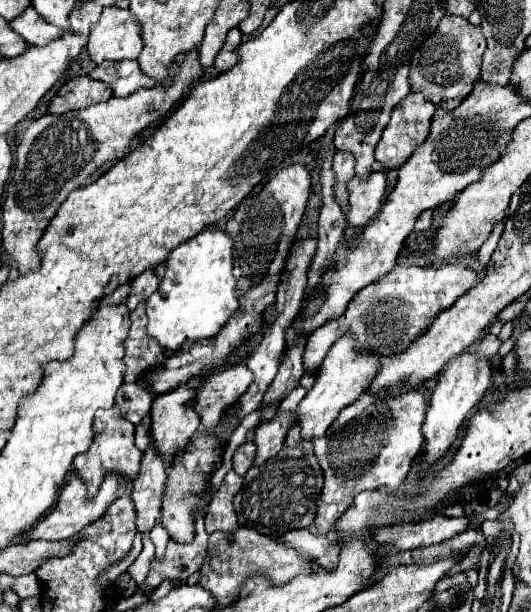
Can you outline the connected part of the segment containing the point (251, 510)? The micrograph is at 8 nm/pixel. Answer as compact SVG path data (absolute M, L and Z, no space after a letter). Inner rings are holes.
M295 425L285 437L285 445L265 465L253 465L245 477L243 487L235 495L233 505L239 525L253 527L257 533L283 535L283 531L311 529L317 513L317 499L323 485L323 473L313 453L313 443L301 437L301 427Z

